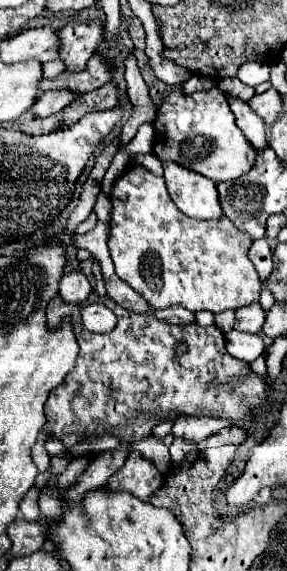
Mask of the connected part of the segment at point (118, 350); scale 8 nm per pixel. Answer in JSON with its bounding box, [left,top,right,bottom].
[43,291,271,443]

